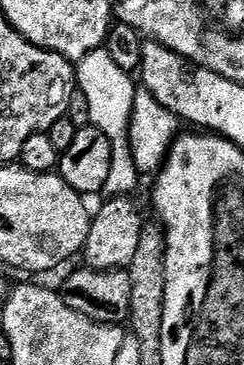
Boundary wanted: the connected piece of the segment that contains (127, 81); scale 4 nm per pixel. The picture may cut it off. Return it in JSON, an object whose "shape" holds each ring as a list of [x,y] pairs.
{"shape":[[[106,49],[90,52],[78,60],[75,68],[76,86],[86,97],[86,105],[90,105],[91,126],[102,129],[102,133],[110,137],[112,160],[103,194],[108,197],[131,196],[132,190],[142,182],[141,173],[134,165],[134,157],[130,153],[130,117],[134,109],[137,84],[129,72],[118,69],[117,63],[110,58],[110,53]]]}

